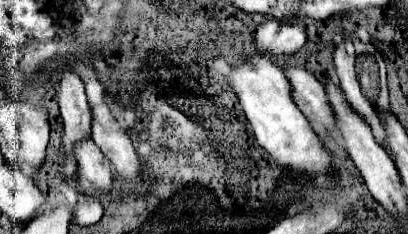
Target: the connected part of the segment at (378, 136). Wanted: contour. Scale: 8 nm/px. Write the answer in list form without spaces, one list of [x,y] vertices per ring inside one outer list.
[[[345,34],[343,38],[349,46],[347,48],[335,48],[333,52],[333,64],[335,64],[335,72],[339,76],[341,82],[341,90],[347,96],[347,102],[359,112],[363,114],[363,118],[367,120],[367,124],[371,124],[373,132],[375,132],[375,140],[379,140],[379,144],[383,142],[383,126],[379,124],[379,118],[375,116],[375,108],[373,104],[363,96],[359,80],[357,80],[357,56],[359,54],[373,54],[373,46],[351,46],[351,34]]]

